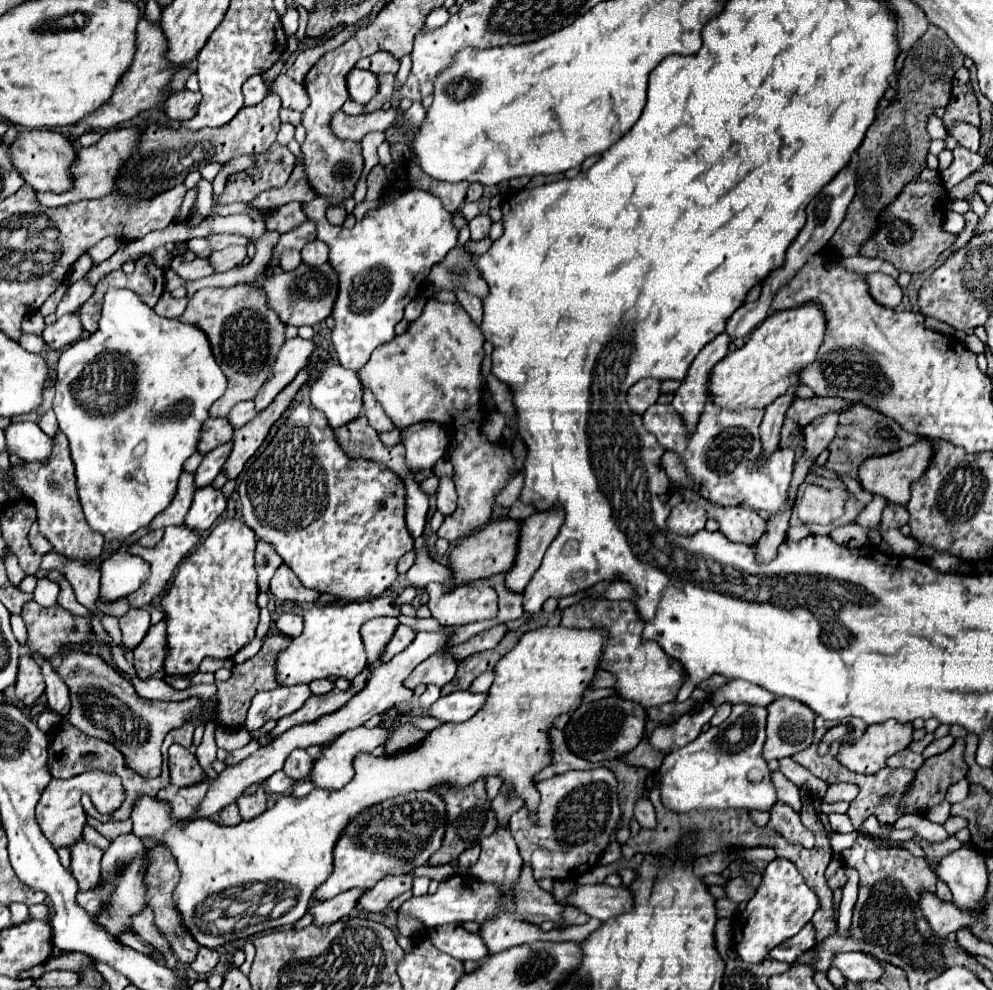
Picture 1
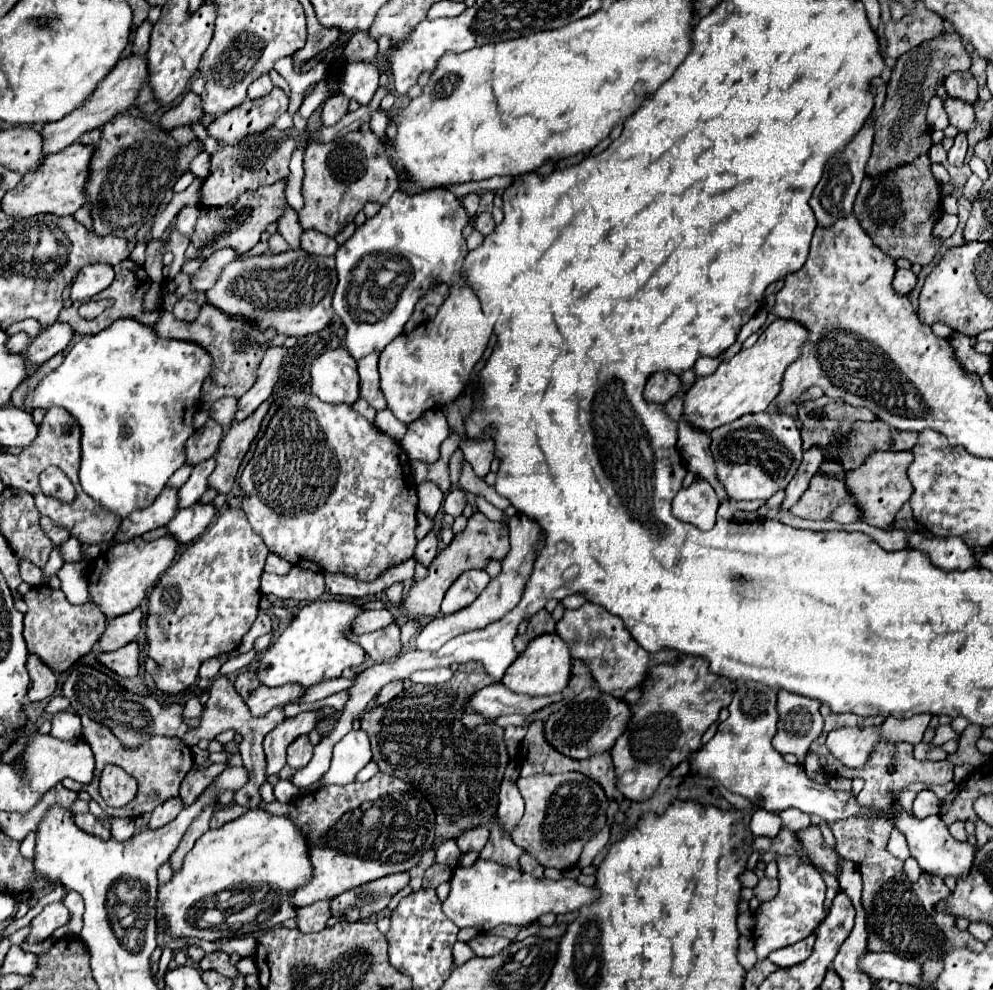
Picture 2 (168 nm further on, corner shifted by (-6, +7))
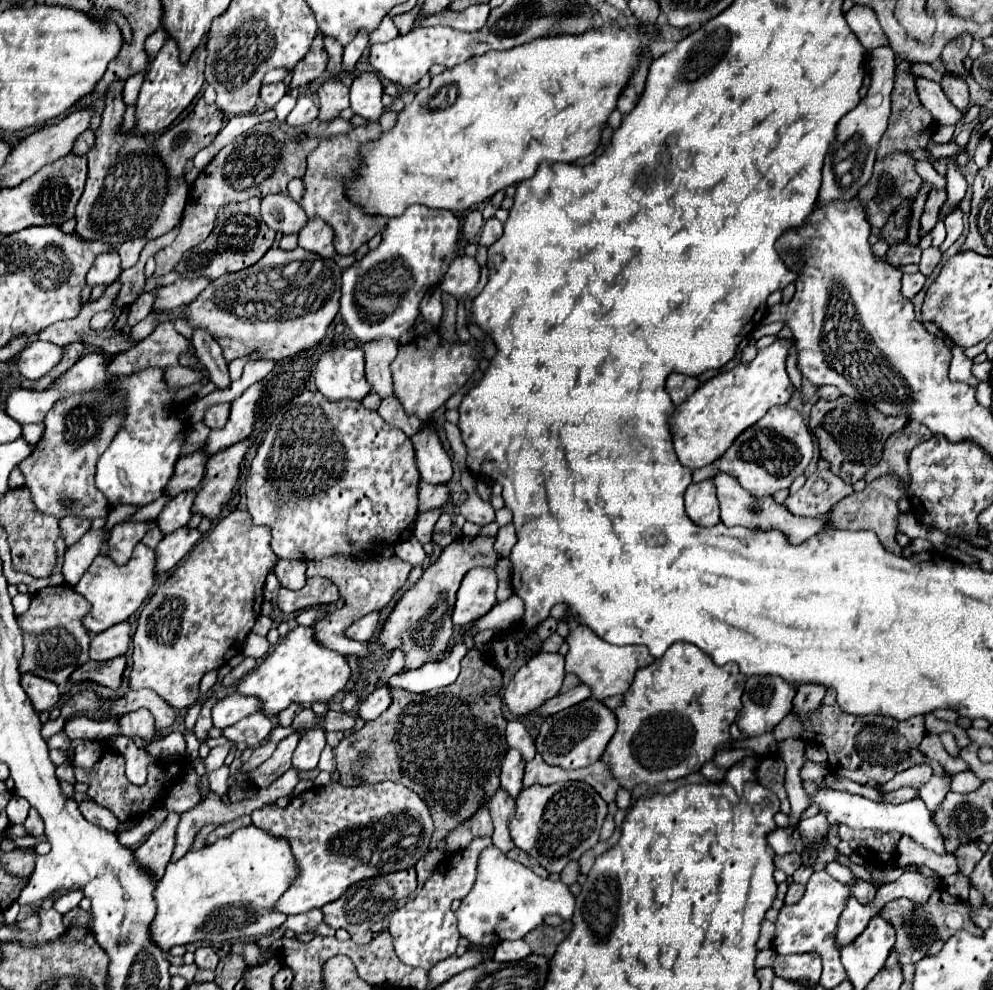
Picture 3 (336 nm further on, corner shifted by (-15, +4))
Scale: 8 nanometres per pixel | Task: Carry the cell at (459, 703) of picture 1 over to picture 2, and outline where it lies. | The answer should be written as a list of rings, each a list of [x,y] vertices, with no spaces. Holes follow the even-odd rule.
[[[501,682],[485,686],[479,690],[471,700],[471,708],[483,716],[505,716],[505,714],[521,714],[529,716],[545,706],[551,706],[555,702],[563,700],[563,692],[553,694],[553,696],[539,696],[531,698],[525,694],[515,694],[507,690]]]

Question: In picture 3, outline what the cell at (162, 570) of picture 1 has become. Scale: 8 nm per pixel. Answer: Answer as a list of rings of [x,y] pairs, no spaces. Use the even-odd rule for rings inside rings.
[[[144,543],[136,545],[132,557],[124,565],[116,565],[108,557],[96,557],[90,569],[82,575],[82,579],[74,587],[92,605],[90,615],[86,615],[84,619],[86,627],[90,627],[92,633],[100,633],[116,623],[126,621],[130,615],[138,611],[138,607],[150,595],[154,583],[156,583],[156,555]]]

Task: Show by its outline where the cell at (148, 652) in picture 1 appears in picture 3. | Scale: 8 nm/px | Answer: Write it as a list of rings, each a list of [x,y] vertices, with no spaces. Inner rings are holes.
[[[114,657],[108,661],[88,661],[72,673],[70,681],[96,681],[100,685],[118,689],[126,669],[126,657]]]

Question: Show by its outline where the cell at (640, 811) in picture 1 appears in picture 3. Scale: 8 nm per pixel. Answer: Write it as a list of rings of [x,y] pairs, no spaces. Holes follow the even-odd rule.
[[[674,643],[660,659],[652,665],[640,669],[632,687],[624,695],[624,703],[614,711],[618,717],[618,729],[608,743],[602,761],[606,761],[612,769],[612,775],[618,779],[620,787],[632,791],[636,785],[646,783],[648,787],[656,787],[666,781],[674,781],[680,777],[698,771],[706,761],[712,759],[716,749],[724,749],[730,745],[730,723],[736,719],[738,709],[742,707],[740,697],[744,691],[746,677],[740,675],[734,663],[718,667],[710,655],[698,649],[692,643]]]

